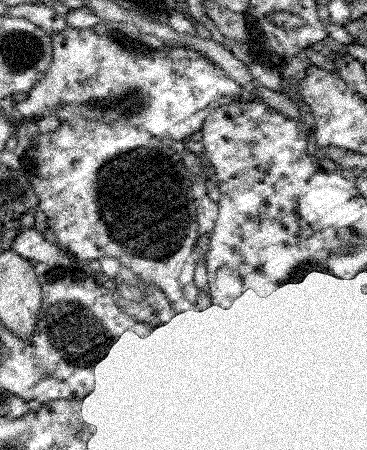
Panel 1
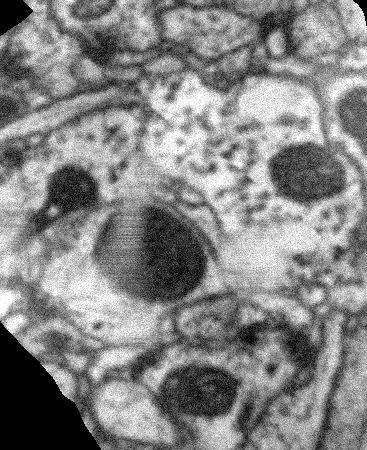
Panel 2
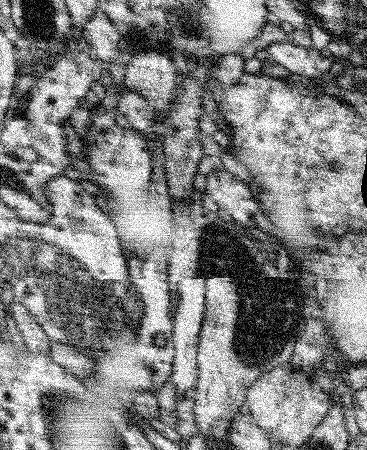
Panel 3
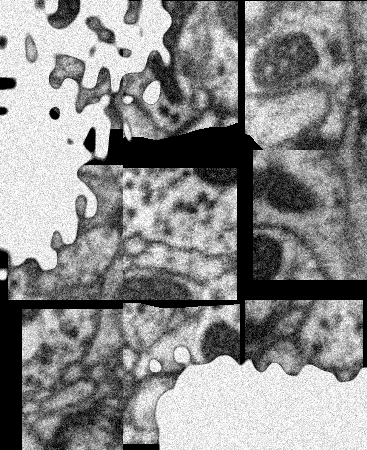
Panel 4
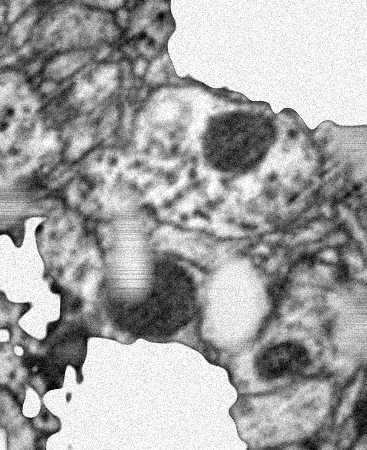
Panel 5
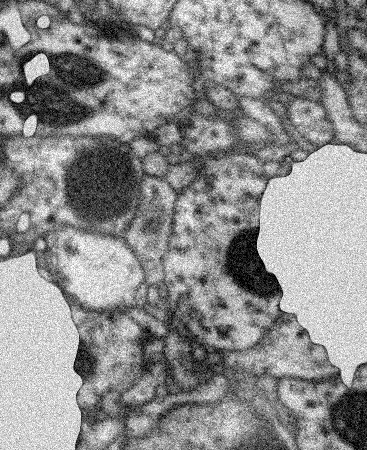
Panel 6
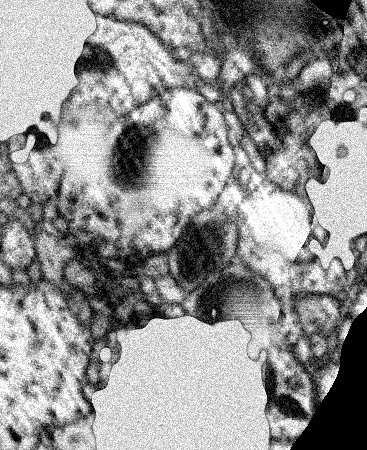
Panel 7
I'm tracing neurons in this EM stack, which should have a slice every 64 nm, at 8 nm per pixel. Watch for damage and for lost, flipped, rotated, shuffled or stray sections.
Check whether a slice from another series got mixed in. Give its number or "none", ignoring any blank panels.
3

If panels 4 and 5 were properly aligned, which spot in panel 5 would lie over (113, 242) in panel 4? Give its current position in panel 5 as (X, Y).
(110, 76)

